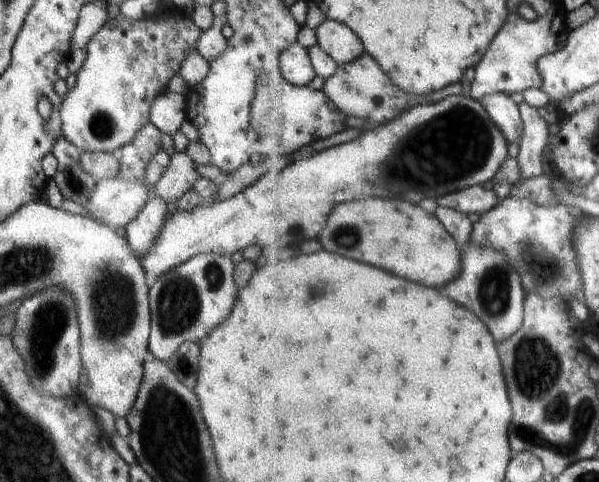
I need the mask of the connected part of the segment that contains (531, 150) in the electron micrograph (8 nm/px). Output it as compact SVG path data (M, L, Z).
M523 102L519 108L525 122L525 138L518 155L521 166L519 184L523 184L546 173L544 159L551 139L551 125L539 114L538 108L531 104Z

